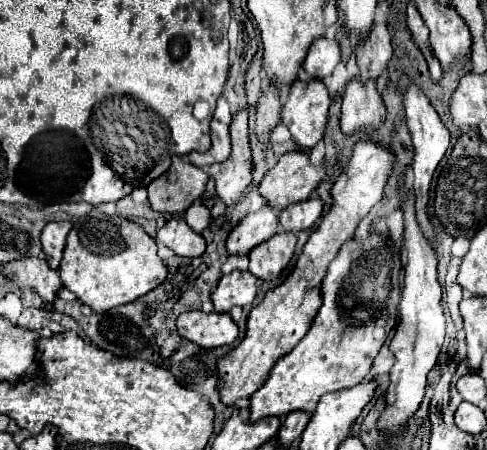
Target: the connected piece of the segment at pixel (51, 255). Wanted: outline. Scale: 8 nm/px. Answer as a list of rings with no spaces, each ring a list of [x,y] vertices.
[[[50,222],[42,230],[42,250],[46,254],[48,266],[54,270],[58,270],[58,264],[62,260],[62,250],[70,228],[72,228],[72,222]]]

